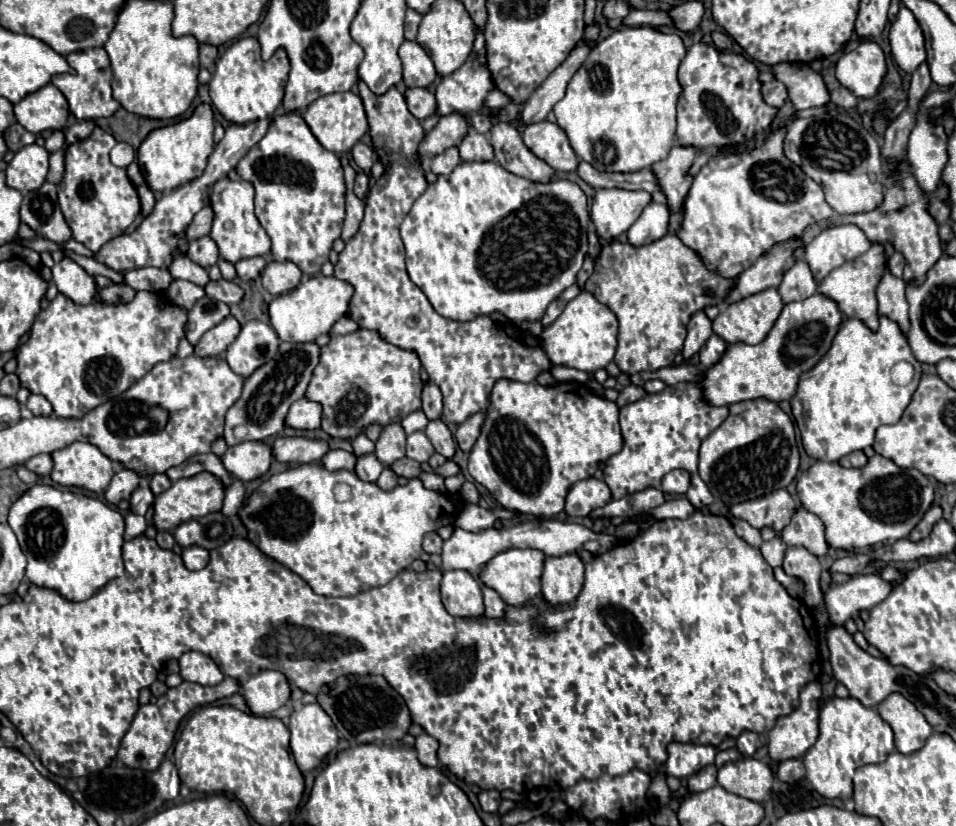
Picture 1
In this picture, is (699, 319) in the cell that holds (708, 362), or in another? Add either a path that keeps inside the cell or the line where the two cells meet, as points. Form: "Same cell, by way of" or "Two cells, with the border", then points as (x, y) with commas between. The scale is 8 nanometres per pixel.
Two cells, with the border (696, 358), (698, 352), (700, 352), (700, 350), (702, 349), (702, 346), (706, 344), (708, 338), (710, 338), (710, 336), (712, 336), (713, 333)

